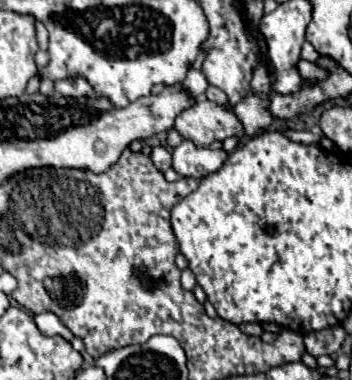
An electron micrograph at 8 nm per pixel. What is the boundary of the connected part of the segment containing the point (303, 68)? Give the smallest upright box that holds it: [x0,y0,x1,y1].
[297,60,327,84]

